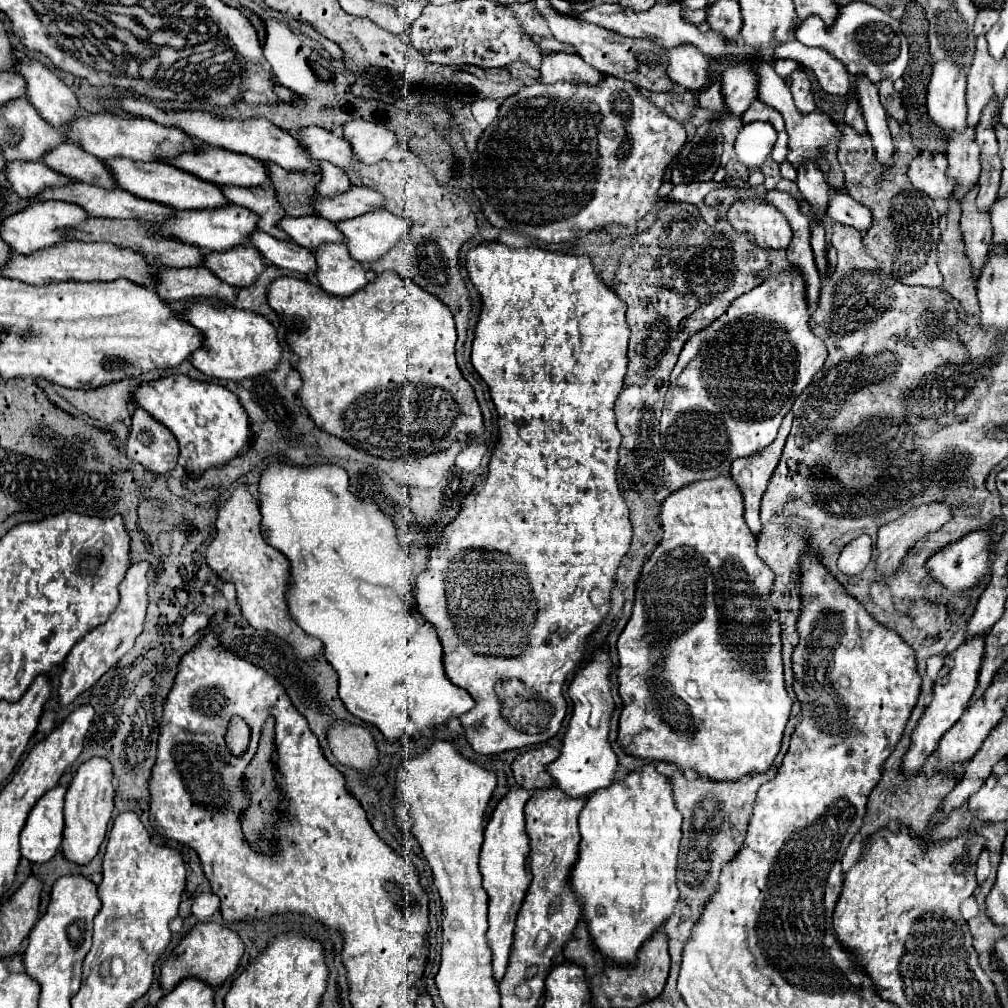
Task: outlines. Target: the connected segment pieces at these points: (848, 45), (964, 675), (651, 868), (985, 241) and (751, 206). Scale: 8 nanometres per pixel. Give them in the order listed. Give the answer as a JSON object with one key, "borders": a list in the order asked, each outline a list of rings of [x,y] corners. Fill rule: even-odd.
{"borders":[[[[851,2],[847,6],[841,6],[831,26],[823,24],[819,16],[809,16],[801,22],[795,36],[805,46],[817,46],[837,56],[849,68],[849,74],[865,74],[875,84],[881,80],[893,82],[901,78],[909,62],[909,46],[905,34],[901,32],[899,20],[865,2]]],[[[979,634],[979,638],[971,638],[971,642],[963,642],[955,652],[945,656],[945,664],[943,664],[943,668],[941,668],[941,672],[935,680],[933,700],[927,706],[923,718],[919,720],[919,724],[913,732],[913,744],[903,758],[903,768],[905,770],[917,772],[929,760],[929,756],[935,752],[941,736],[961,718],[961,714],[969,706],[969,700],[971,700],[971,696],[977,688],[979,666],[983,662],[983,638],[985,638],[985,634]]],[[[653,764],[631,772],[623,782],[613,782],[607,790],[597,790],[587,798],[579,814],[581,846],[571,872],[571,886],[581,898],[583,916],[595,946],[621,964],[637,960],[641,944],[661,928],[675,910],[679,890],[675,884],[677,848],[681,840],[681,812],[675,808],[669,778],[659,774]]],[[[979,184],[967,192],[967,198],[961,202],[961,230],[967,246],[967,258],[971,260],[971,268],[979,272],[987,260],[991,248],[991,220],[989,214],[975,206],[975,198],[979,194]]],[[[743,200],[733,204],[727,220],[737,230],[751,234],[761,248],[787,248],[793,236],[787,218],[773,204],[759,200]]]]}

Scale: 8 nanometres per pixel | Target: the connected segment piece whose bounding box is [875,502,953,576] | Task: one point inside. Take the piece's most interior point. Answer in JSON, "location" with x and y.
{"location":[894,541]}

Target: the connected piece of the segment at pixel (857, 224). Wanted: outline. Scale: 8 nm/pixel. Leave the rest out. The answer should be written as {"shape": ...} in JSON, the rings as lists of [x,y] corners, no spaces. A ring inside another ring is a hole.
{"shape":[[[833,192],[829,200],[827,220],[835,220],[847,226],[853,226],[859,232],[867,232],[871,228],[871,208],[855,202],[845,192]]]}

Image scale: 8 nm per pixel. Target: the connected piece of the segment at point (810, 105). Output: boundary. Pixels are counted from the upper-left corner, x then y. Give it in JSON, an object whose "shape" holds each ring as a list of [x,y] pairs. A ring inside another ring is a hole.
{"shape":[[[799,66],[793,74],[791,74],[793,82],[789,86],[795,106],[801,114],[809,114],[815,110],[815,98],[813,98],[813,90],[811,90],[811,82],[807,78],[807,74],[803,72],[803,66]]]}

